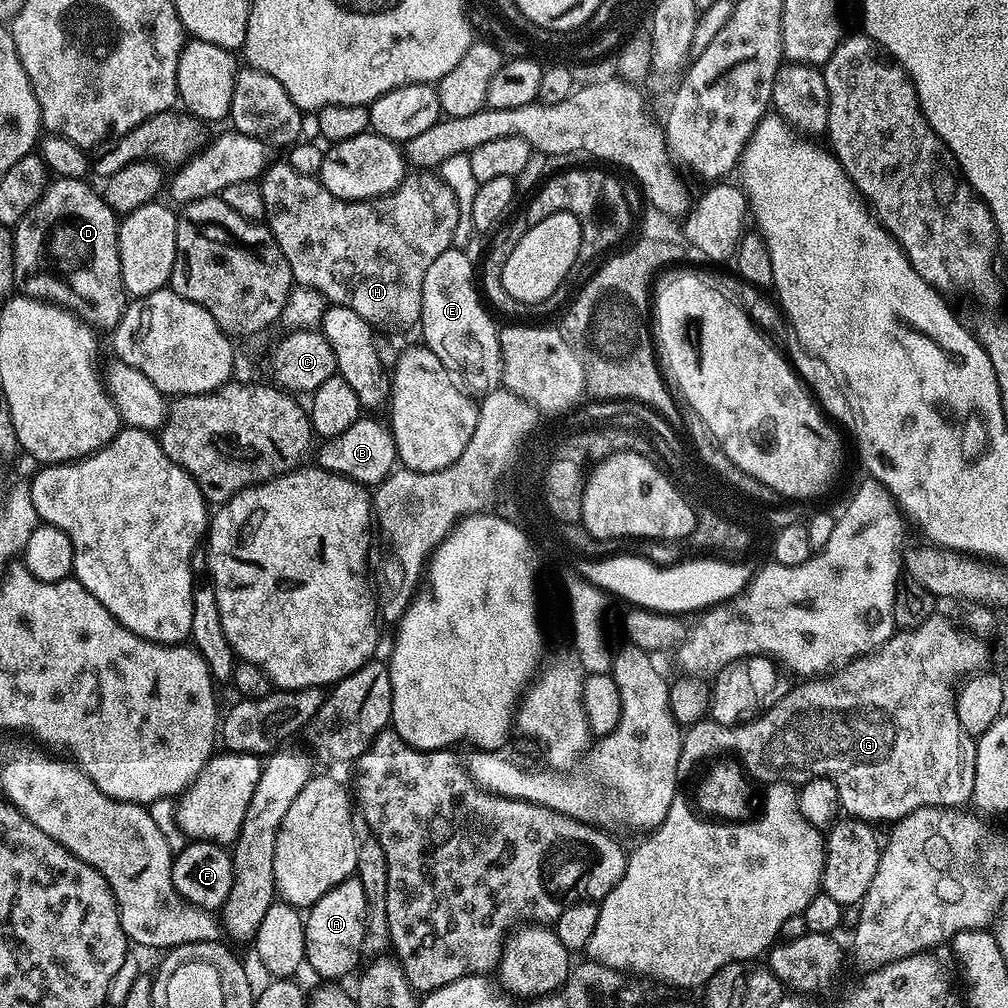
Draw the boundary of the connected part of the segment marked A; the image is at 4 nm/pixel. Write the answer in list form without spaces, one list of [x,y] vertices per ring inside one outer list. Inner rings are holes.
[[[353,874],[326,890],[326,894],[307,909],[303,922],[307,967],[312,967],[321,976],[321,981],[340,982],[338,980],[355,970],[360,960],[359,948],[365,947],[366,890],[362,890],[362,882]]]

